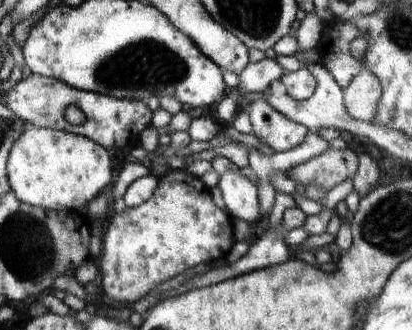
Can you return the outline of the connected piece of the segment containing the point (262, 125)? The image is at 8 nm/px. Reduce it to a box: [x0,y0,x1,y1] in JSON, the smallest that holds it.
[249,100,307,152]

